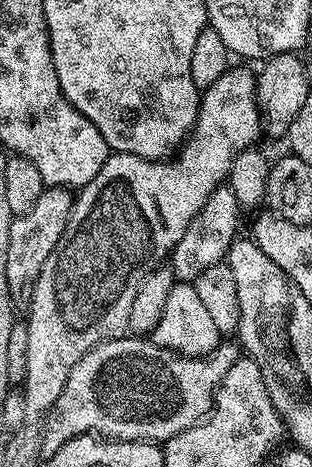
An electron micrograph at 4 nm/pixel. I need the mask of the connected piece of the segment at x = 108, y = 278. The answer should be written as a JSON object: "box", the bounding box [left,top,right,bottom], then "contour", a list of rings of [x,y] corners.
{"box":[23,67,262,426],"contour":[[[230,67],[201,93],[197,121],[176,156],[148,161],[139,155],[113,153],[103,163],[99,175],[95,175],[95,179],[76,194],[63,239],[59,239],[59,243],[55,243],[55,251],[47,255],[47,263],[43,263],[43,271],[33,285],[29,300],[27,371],[23,382],[23,421],[26,426],[42,424],[43,415],[48,413],[55,399],[59,399],[59,391],[63,391],[63,383],[67,383],[71,367],[75,367],[87,351],[104,341],[126,336],[131,303],[135,295],[139,295],[141,284],[162,268],[164,261],[161,260],[164,257],[166,260],[179,239],[183,239],[183,231],[187,231],[191,219],[201,213],[209,196],[226,184],[231,163],[243,150],[254,148],[258,144],[257,136],[262,136],[262,133],[254,70]]]}

